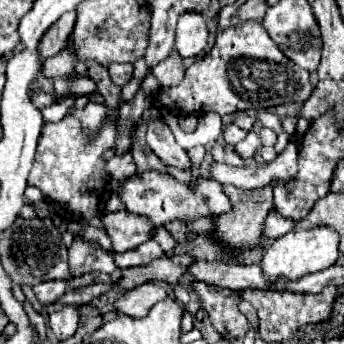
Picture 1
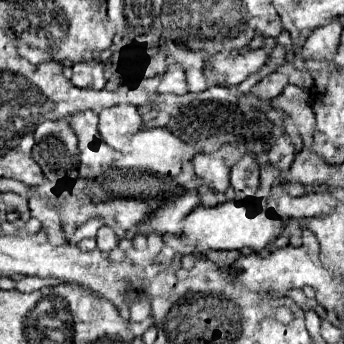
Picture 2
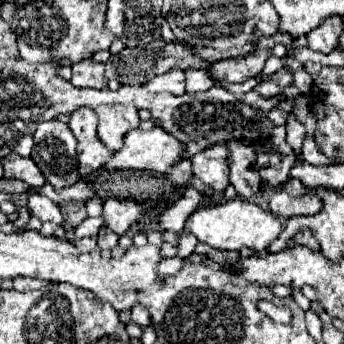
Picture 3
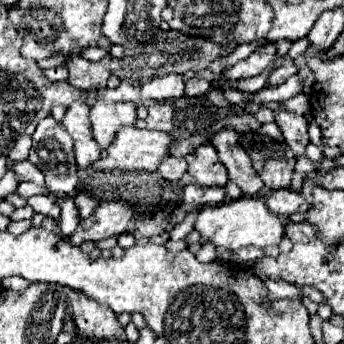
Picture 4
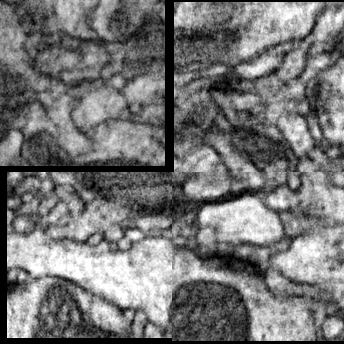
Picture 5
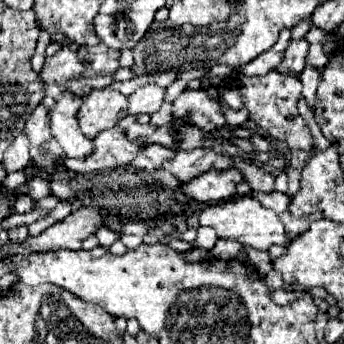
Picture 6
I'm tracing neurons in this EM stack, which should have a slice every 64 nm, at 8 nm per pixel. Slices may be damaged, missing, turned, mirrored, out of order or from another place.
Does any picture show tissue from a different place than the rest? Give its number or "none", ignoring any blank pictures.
1

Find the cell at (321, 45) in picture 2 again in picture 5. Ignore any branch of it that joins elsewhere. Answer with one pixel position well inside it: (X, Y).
(332, 20)

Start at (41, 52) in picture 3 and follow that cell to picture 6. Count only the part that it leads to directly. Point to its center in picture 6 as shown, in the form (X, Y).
(58, 7)

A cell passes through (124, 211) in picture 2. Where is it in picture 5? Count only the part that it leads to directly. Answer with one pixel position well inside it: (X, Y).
(101, 215)

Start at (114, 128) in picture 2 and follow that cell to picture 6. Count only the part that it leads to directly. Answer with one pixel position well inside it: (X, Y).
(101, 109)

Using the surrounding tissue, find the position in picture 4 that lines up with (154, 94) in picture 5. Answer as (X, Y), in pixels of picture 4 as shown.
(162, 101)

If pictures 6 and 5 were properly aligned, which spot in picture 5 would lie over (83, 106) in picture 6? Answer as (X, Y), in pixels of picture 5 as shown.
(75, 99)

